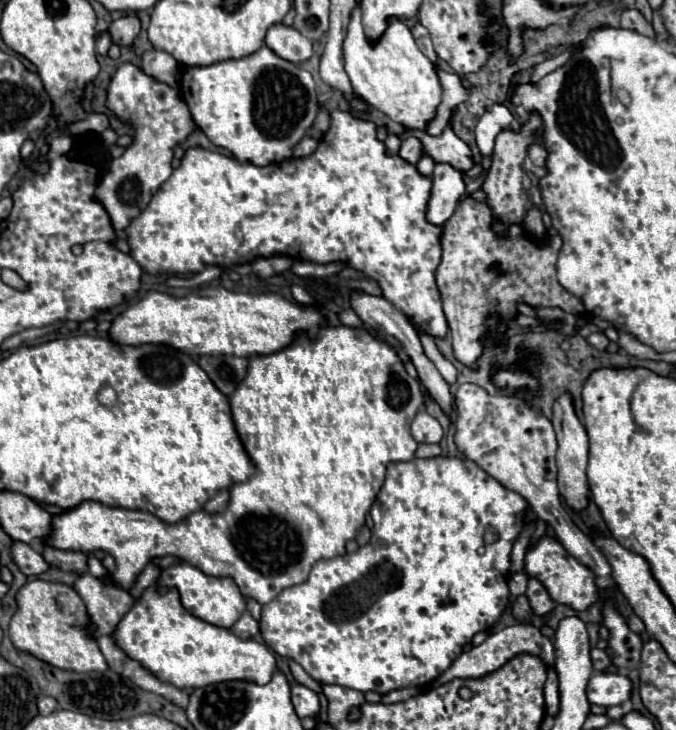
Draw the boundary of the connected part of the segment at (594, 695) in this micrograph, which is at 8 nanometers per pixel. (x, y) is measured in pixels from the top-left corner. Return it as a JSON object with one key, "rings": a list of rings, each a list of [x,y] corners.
{"rings":[[[598,672],[590,678],[586,694],[590,704],[598,704],[604,708],[620,706],[630,698],[632,684],[628,676],[612,674],[612,672]]]}

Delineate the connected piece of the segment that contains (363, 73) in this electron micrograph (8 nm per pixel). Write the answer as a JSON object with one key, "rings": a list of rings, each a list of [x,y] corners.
{"rings":[[[356,8],[352,12],[350,24],[348,24],[348,34],[346,34],[342,48],[344,48],[344,70],[348,72],[352,88],[356,90],[356,94],[360,98],[364,98],[370,106],[384,112],[386,116],[390,116],[394,122],[402,124],[404,128],[412,128],[412,130],[426,130],[428,128],[428,124],[436,116],[438,104],[442,102],[442,84],[438,80],[434,64],[420,52],[420,48],[416,46],[416,42],[412,38],[412,32],[408,30],[408,26],[402,20],[390,18],[390,24],[388,24],[388,30],[384,32],[384,36],[376,44],[370,44],[364,36],[360,8]]]}

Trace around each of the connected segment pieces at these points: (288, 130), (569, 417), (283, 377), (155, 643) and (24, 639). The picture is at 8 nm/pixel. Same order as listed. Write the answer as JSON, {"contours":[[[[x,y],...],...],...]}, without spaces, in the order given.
{"contours":[[[[266,46],[240,60],[224,60],[212,66],[186,68],[180,86],[194,124],[210,138],[210,142],[232,152],[236,160],[258,166],[290,160],[294,156],[294,146],[308,134],[318,114],[318,98],[312,74],[298,64],[282,60]]],[[[564,394],[560,400],[556,400],[554,404],[554,432],[558,436],[558,488],[562,498],[566,500],[566,504],[574,510],[580,512],[584,508],[588,508],[590,504],[590,488],[586,482],[586,464],[588,464],[588,436],[584,426],[580,424],[580,420],[574,414],[574,406],[568,394]]],[[[330,326],[322,328],[318,336],[312,340],[304,334],[300,334],[292,346],[270,354],[270,356],[252,356],[250,366],[248,366],[248,376],[240,382],[236,392],[230,396],[230,408],[232,408],[232,418],[236,424],[236,432],[244,444],[244,450],[248,452],[252,464],[254,464],[254,474],[244,482],[244,484],[234,484],[230,488],[230,504],[222,514],[208,514],[204,510],[198,510],[190,514],[188,518],[176,522],[176,524],[166,524],[164,520],[158,520],[158,516],[142,510],[126,510],[126,508],[110,508],[98,502],[82,502],[76,510],[68,510],[62,516],[54,516],[52,520],[52,534],[46,538],[54,548],[60,550],[80,550],[80,552],[94,552],[94,550],[104,550],[116,560],[116,572],[114,584],[120,586],[122,590],[128,590],[142,568],[154,558],[154,556],[178,556],[188,564],[194,564],[198,570],[206,572],[208,576],[230,576],[238,588],[242,588],[242,594],[246,598],[254,598],[256,602],[264,604],[274,600],[282,588],[290,588],[294,584],[302,584],[306,576],[310,574],[310,568],[320,560],[320,558],[330,558],[330,556],[342,556],[346,552],[346,542],[354,540],[358,536],[358,530],[366,524],[369,529],[374,526],[373,520],[366,512],[370,510],[370,500],[378,496],[378,488],[382,488],[382,480],[386,474],[386,466],[390,462],[406,462],[412,460],[416,454],[416,440],[410,434],[410,424],[420,410],[420,404],[424,404],[422,390],[418,382],[406,374],[402,360],[398,354],[386,346],[386,342],[376,340],[372,334],[368,334],[366,328],[348,328],[348,326]]],[[[150,586],[122,618],[116,640],[130,658],[138,660],[160,680],[182,690],[218,684],[222,680],[254,680],[254,684],[268,684],[270,676],[278,672],[276,656],[266,644],[240,640],[230,630],[192,616],[182,608],[176,590],[160,594],[156,586]]],[[[30,580],[20,588],[18,610],[10,622],[10,638],[18,650],[30,652],[32,656],[74,672],[104,672],[108,670],[106,658],[98,648],[98,642],[90,630],[90,618],[82,598],[72,586]]]]}

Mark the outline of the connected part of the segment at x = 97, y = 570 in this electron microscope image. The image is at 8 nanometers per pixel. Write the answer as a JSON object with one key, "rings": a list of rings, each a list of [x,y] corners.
{"rings":[[[88,554],[88,572],[96,578],[102,578],[108,574],[108,570],[102,566],[102,562],[94,554]]]}

